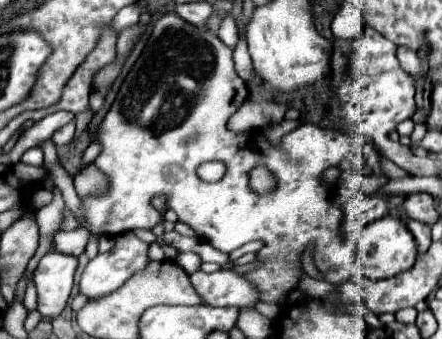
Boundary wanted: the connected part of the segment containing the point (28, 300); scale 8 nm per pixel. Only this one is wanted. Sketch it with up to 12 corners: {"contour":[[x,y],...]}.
{"contour":[[29,283],[23,297],[28,312],[37,309],[37,291]]}

